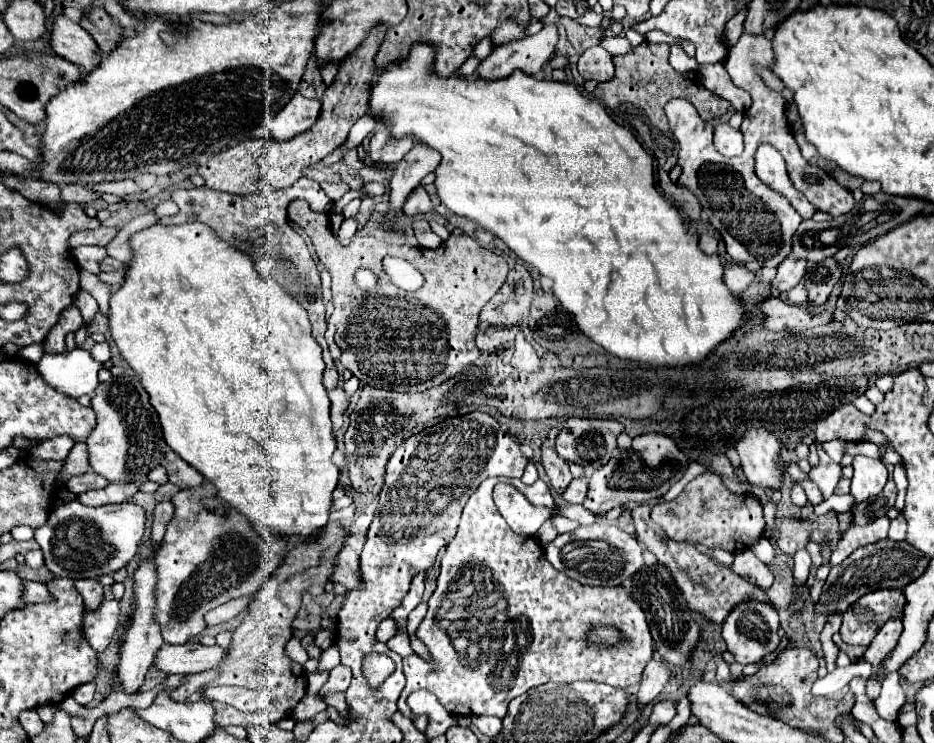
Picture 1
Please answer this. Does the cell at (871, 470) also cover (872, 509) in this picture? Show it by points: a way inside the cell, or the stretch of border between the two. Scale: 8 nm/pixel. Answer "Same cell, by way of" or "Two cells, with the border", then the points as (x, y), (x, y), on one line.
Two cells, with the border (855, 506), (865, 503), (867, 500), (873, 499), (875, 496), (878, 496), (883, 491), (883, 488), (885, 487), (885, 484), (888, 482), (888, 480)

